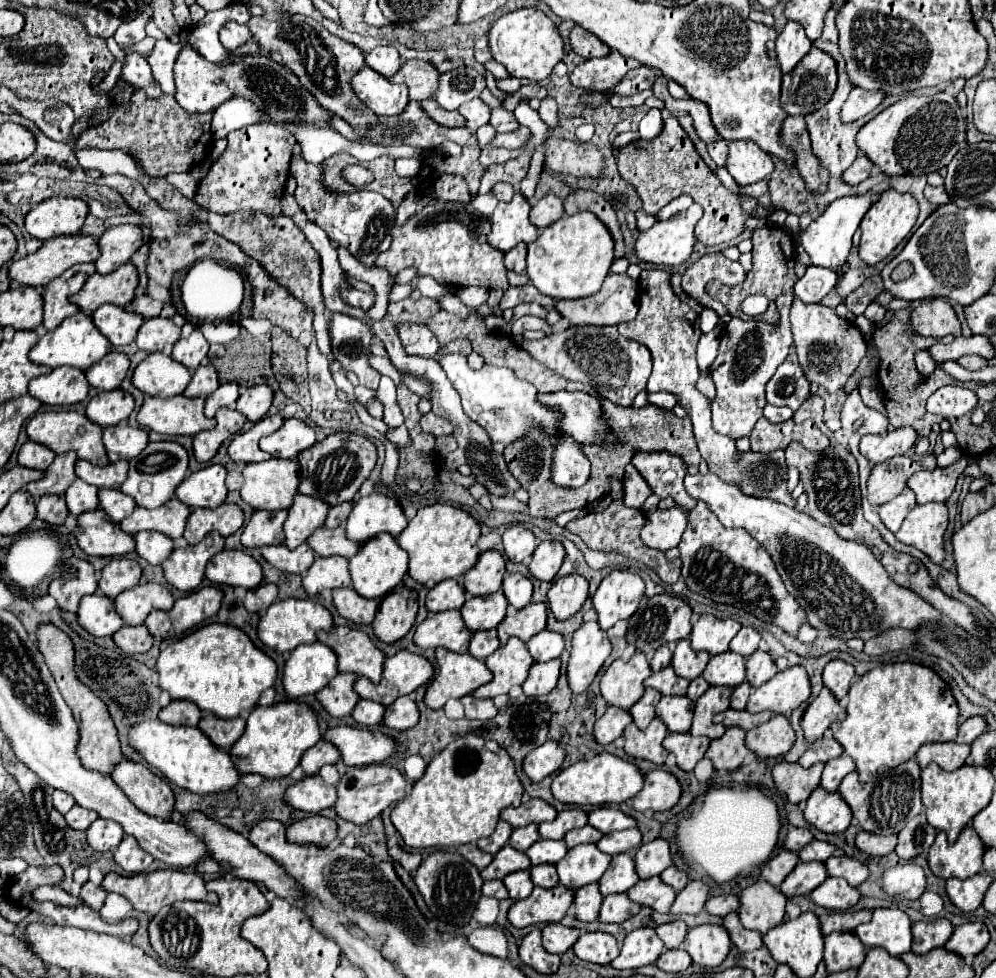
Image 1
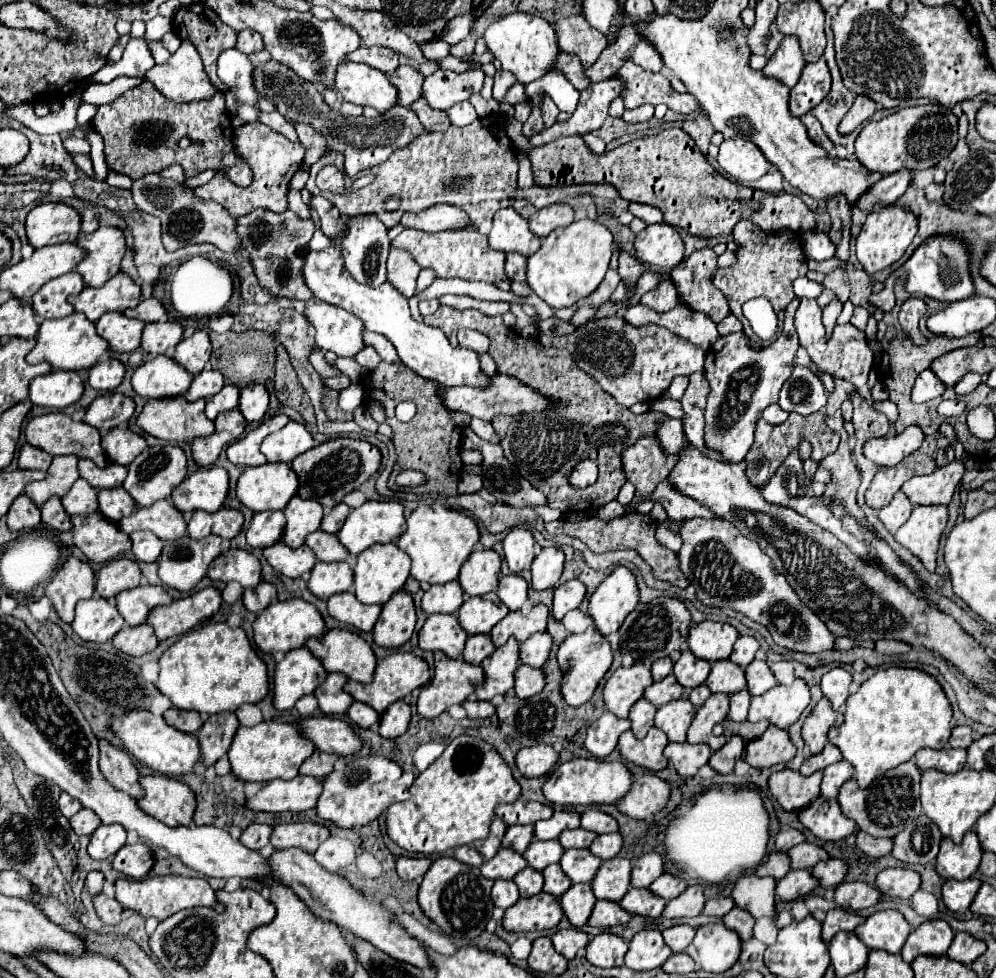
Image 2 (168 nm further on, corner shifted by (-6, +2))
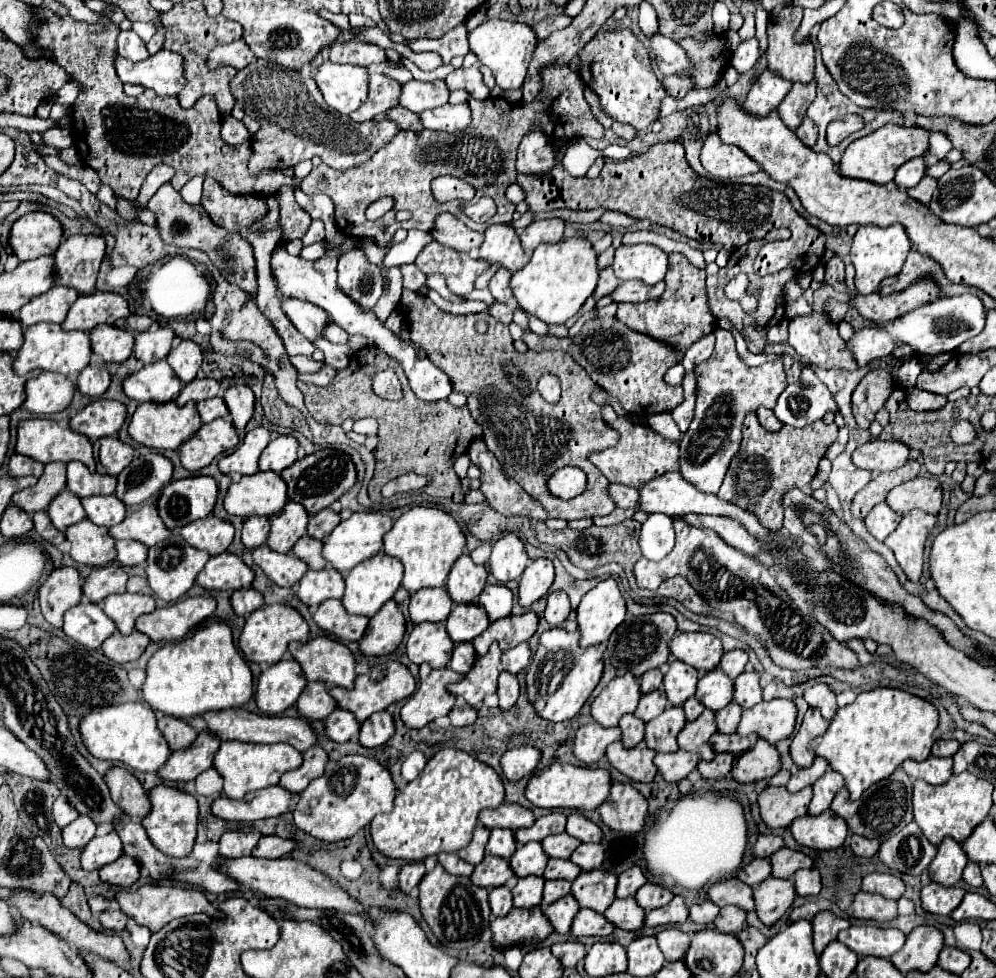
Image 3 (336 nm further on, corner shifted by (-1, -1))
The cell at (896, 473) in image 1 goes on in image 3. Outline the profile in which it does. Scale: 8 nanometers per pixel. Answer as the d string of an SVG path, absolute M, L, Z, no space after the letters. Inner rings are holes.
M907 460L905 466L893 470L893 472L885 472L885 474L877 474L865 488L861 488L853 502L851 502L851 514L855 518L865 518L873 506L877 506L879 502L885 500L887 492L907 480L913 480L919 474L921 464L917 460Z

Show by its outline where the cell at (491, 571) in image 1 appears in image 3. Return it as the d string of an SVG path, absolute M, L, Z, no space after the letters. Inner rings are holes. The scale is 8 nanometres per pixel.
M461 554L447 576L445 588L453 604L471 604L481 594L485 580L487 580L485 566L475 564L469 554Z

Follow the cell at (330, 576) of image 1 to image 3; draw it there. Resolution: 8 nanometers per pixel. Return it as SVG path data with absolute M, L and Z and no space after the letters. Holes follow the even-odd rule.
M327 566L323 570L307 570L299 582L297 598L307 606L319 606L323 600L341 598L345 590L345 580L335 568Z

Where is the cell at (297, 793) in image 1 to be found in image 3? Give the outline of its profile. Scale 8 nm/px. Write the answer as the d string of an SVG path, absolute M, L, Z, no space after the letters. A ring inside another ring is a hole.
M269 786L263 790L247 792L241 800L231 800L219 796L211 804L211 814L221 820L235 820L235 822L255 822L261 818L281 816L289 810L293 794L281 786Z

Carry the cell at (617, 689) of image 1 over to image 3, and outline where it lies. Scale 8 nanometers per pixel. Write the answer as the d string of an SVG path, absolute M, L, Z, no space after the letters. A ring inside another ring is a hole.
M631 672L615 676L591 704L591 716L601 726L617 726L623 714L635 712L641 698L639 682Z

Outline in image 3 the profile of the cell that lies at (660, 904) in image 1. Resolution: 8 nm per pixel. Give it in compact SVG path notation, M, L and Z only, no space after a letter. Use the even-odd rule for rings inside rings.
M617 898L607 910L605 918L623 930L639 930L645 920L645 910L635 902L635 898Z

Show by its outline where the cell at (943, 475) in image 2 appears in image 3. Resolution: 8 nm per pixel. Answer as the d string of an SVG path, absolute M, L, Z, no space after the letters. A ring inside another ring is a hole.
M915 478L891 490L885 502L899 514L921 508L937 516L941 508L941 486L935 478Z

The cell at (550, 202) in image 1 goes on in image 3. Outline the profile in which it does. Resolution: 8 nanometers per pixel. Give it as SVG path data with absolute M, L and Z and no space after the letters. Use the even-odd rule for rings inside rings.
M551 218L551 220L535 220L531 222L521 234L521 246L527 254L533 254L533 250L539 244L555 244L561 240L563 236L563 228L565 222L559 218Z

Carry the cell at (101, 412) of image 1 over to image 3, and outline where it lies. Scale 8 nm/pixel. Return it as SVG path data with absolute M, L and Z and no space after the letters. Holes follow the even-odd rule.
M93 400L79 414L71 418L71 430L87 436L89 440L97 440L103 436L113 436L125 422L127 408L117 400Z

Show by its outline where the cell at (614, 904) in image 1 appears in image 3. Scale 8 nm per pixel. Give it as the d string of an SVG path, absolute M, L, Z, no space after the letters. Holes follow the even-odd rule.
M581 908L569 930L573 936L609 936L613 926L605 920L603 914L597 914L589 908Z

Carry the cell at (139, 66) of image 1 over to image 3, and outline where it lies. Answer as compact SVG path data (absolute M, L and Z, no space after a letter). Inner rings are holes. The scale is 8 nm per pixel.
M133 30L119 32L117 52L119 52L119 56L123 56L123 58L127 58L131 62L141 62L141 60L145 60L149 56L145 42Z

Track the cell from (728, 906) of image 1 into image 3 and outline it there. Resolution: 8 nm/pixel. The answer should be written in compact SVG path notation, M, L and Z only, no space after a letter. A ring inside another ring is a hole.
M705 900L701 904L695 904L689 908L689 920L699 922L699 924L711 924L715 916L719 914L719 906L715 906L711 900Z

